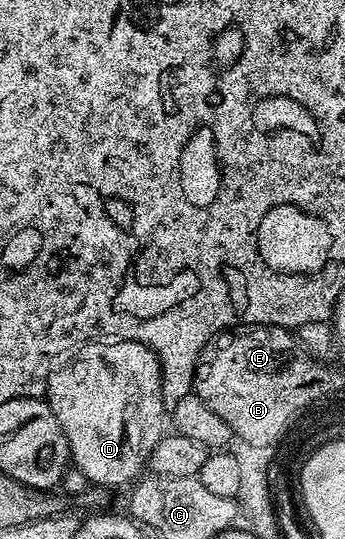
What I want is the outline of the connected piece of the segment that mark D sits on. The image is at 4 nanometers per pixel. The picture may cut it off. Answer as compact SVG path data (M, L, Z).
M94 340L82 345L79 353L81 355L70 366L61 370L61 394L50 393L47 401L67 436L72 465L81 470L94 486L119 488L124 482L132 483L142 473L140 470L146 469L152 450L167 430L167 403L161 391L161 361L150 346L124 340Z

